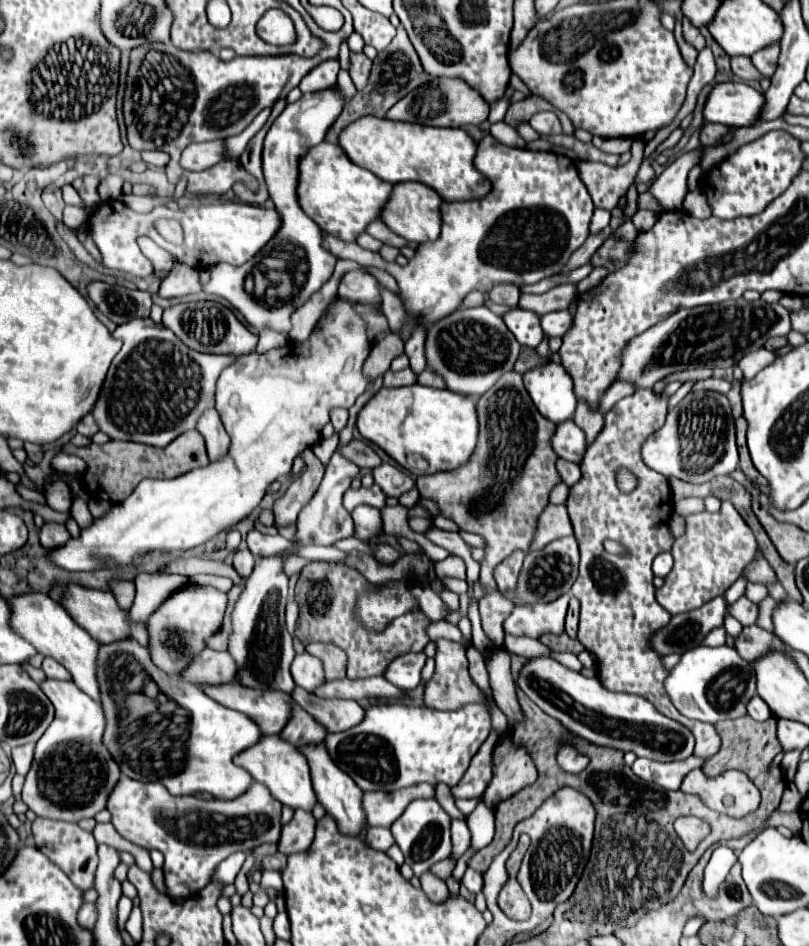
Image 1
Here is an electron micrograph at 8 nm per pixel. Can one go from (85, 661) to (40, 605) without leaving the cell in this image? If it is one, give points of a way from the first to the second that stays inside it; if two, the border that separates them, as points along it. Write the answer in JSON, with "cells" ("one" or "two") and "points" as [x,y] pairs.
{"cells":"one","points":[[79,653]]}

